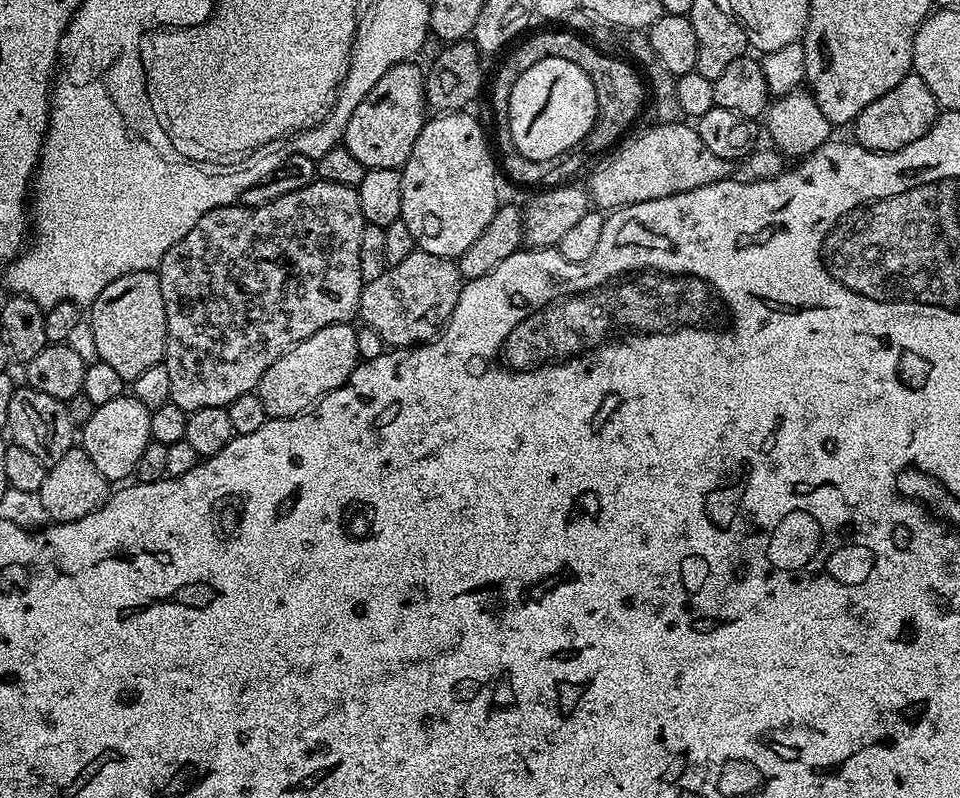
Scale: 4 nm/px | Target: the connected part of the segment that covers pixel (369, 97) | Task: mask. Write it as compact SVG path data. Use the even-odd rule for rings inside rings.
M416 62L395 64L358 103L346 125L342 144L354 154L354 158L358 158L358 162L362 162L364 169L403 169L426 119L425 79L425 69L420 69Z

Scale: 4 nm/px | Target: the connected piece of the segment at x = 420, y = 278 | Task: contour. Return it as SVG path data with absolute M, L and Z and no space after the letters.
M413 250L402 262L391 265L374 282L365 284L360 295L359 319L378 330L385 345L411 348L436 339L454 314L462 287L457 261L446 256Z

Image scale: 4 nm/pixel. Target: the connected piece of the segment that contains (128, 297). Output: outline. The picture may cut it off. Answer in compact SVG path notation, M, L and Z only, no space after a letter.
M155 271L131 272L114 278L102 294L91 304L90 323L94 330L94 346L98 346L98 359L106 362L125 382L131 382L161 363L166 350L166 306L162 302L160 277Z

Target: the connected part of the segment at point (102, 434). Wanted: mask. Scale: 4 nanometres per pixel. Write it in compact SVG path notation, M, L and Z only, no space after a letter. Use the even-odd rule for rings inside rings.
M131 394L114 398L114 402L96 405L94 414L90 414L90 422L82 426L84 432L82 447L90 462L98 466L98 470L108 481L116 482L124 479L127 481L135 473L138 458L142 458L142 450L146 450L148 441L152 439L151 417L152 413L148 408L142 406L142 402L138 402L138 398L134 398Z

